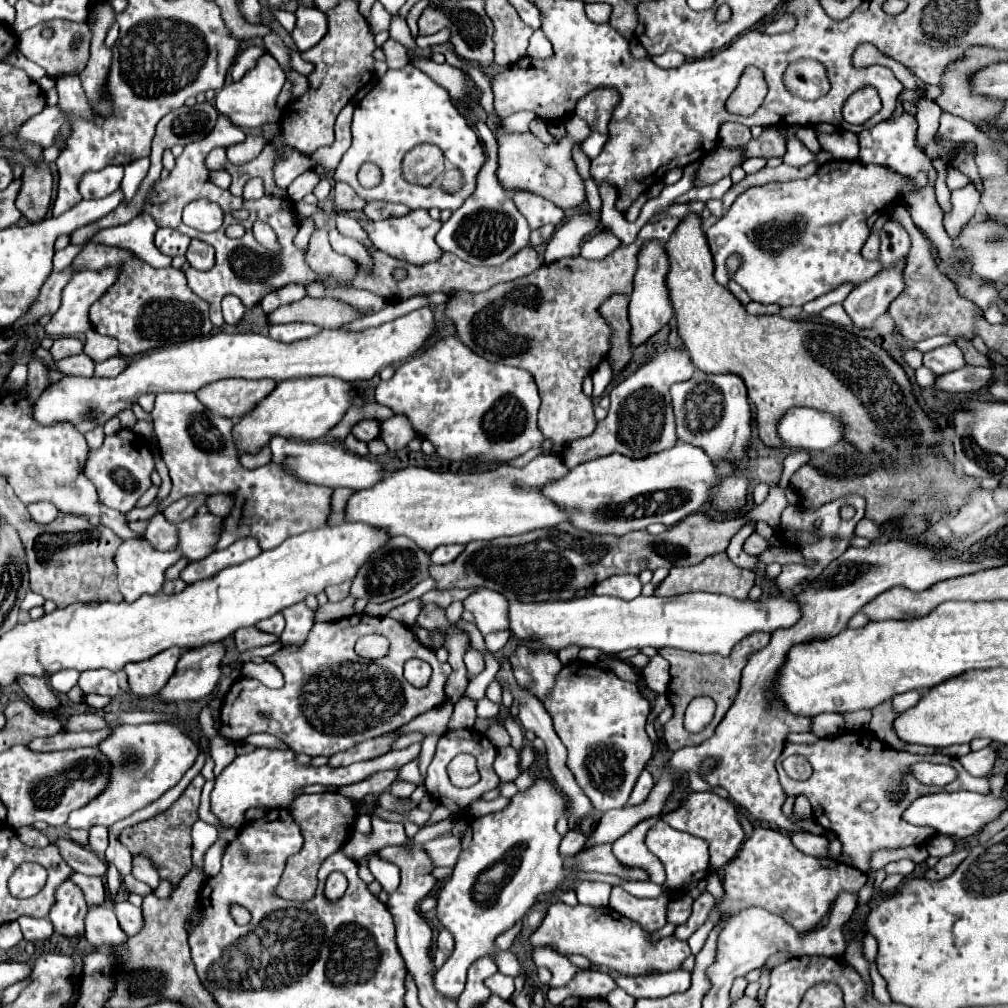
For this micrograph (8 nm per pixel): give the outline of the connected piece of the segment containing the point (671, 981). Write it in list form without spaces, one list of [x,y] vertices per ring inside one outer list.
[[[675,971],[675,973],[663,973],[663,975],[639,975],[639,977],[627,977],[617,975],[615,983],[633,995],[639,997],[665,997],[673,993],[683,993],[691,987],[691,971]]]

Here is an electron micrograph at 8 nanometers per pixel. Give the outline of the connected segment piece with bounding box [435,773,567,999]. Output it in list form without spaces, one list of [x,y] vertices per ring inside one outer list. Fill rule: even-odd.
[[[539,773],[537,779],[533,781],[533,785],[527,791],[519,791],[509,799],[509,805],[505,809],[495,811],[495,813],[487,813],[487,815],[483,815],[479,819],[473,819],[469,823],[467,833],[463,837],[463,851],[461,851],[461,857],[459,857],[459,861],[455,865],[453,877],[445,879],[441,883],[441,889],[439,889],[439,895],[437,895],[437,901],[439,901],[437,919],[455,937],[453,955],[447,959],[447,963],[435,975],[435,987],[437,987],[437,991],[441,995],[457,999],[461,995],[461,991],[463,991],[467,969],[477,959],[481,959],[485,955],[491,955],[495,959],[495,965],[503,975],[511,975],[511,977],[519,975],[519,971],[521,971],[519,959],[511,951],[495,951],[495,939],[503,931],[509,931],[515,923],[519,923],[525,917],[525,913],[537,903],[539,895],[545,895],[547,891],[557,889],[563,883],[563,879],[567,879],[563,875],[561,855],[559,855],[561,837],[559,837],[557,829],[555,829],[559,817],[565,813],[565,807],[567,807],[567,801],[563,799],[563,795],[559,795],[559,791],[555,791],[555,785],[551,783],[551,779],[545,777],[543,773]],[[505,861],[507,861],[507,875],[505,877],[501,875],[497,881],[487,883],[489,893],[481,893],[479,891],[479,877],[483,873],[489,873],[489,869],[493,869],[493,865],[505,863]]]

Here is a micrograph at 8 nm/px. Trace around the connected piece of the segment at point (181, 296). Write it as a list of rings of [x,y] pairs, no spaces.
[[[91,241],[83,245],[73,265],[75,269],[95,271],[103,269],[105,265],[123,265],[119,281],[111,285],[105,295],[91,305],[89,311],[93,329],[101,335],[115,337],[119,341],[119,353],[123,357],[133,357],[151,349],[167,347],[197,337],[207,337],[213,331],[213,323],[209,319],[209,305],[189,289],[185,273],[181,269],[155,269],[127,249],[107,247]]]

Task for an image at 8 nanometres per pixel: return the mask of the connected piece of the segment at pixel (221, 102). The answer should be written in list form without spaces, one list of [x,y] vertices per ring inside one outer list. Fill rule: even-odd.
[[[265,52],[257,59],[255,67],[243,75],[241,81],[231,83],[217,93],[215,107],[219,113],[229,115],[237,127],[261,127],[263,123],[279,123],[283,109],[277,105],[277,97],[285,81],[286,75],[282,67],[270,53]]]

